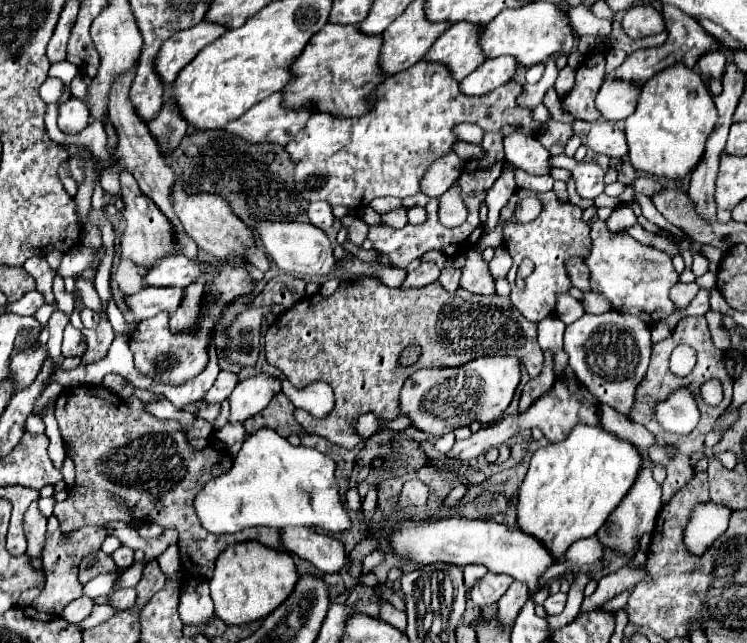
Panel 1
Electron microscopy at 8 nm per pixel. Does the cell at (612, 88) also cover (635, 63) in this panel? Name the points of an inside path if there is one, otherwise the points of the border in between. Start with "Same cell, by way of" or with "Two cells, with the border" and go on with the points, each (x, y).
Two cells, with the border (612, 76), (622, 79), (623, 81), (635, 82), (636, 84), (640, 83), (641, 85)

